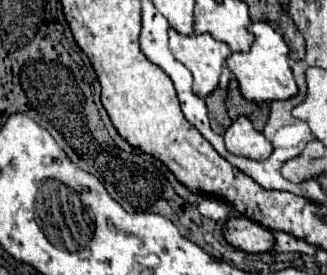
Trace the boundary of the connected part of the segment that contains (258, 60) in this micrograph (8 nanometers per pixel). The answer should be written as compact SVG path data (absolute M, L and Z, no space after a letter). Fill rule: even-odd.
M251 23L249 33L255 35L255 41L247 53L233 53L227 57L227 67L239 81L239 91L247 101L269 103L277 99L291 99L297 95L297 85L289 67L289 49L283 37L273 31L267 23Z

